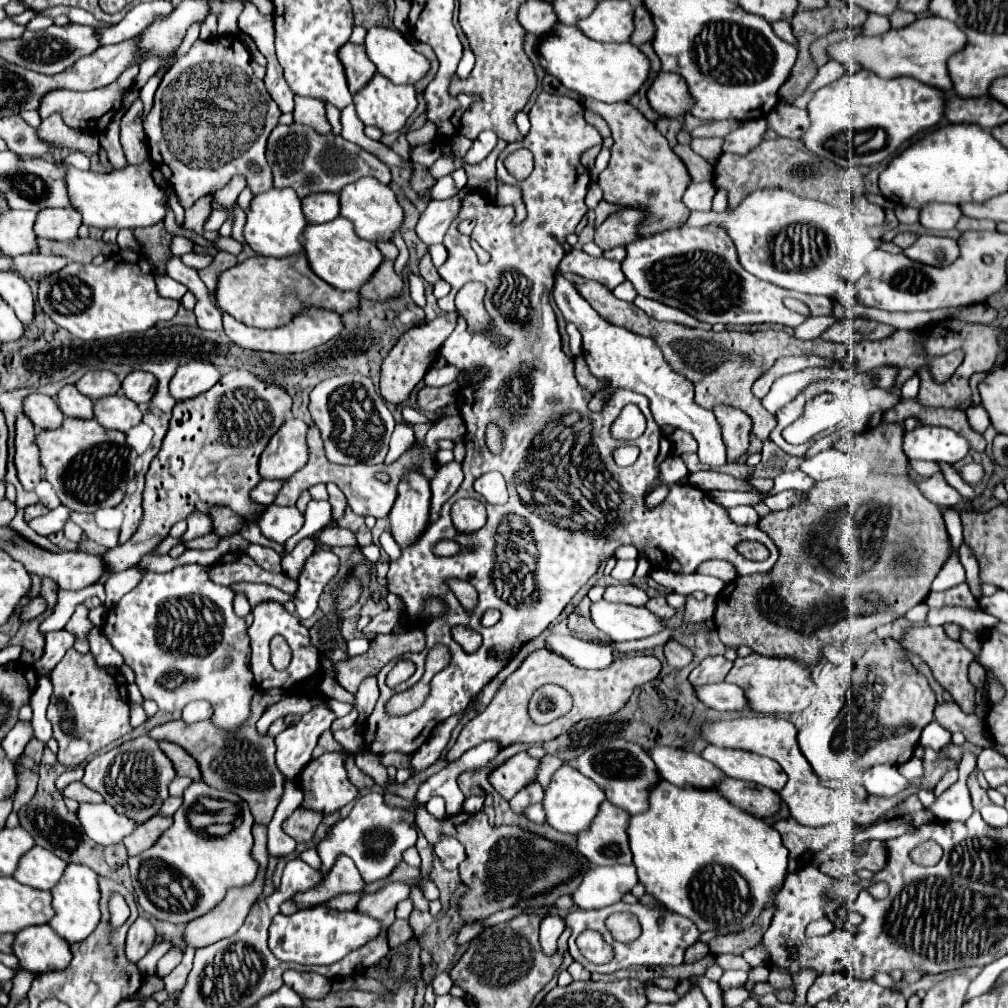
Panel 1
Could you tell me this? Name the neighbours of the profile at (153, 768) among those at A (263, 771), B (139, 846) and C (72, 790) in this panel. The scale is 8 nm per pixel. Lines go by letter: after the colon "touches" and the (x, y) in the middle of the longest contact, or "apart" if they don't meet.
A: touches (152, 737)
B: touches (147, 819)
C: touches (93, 789)

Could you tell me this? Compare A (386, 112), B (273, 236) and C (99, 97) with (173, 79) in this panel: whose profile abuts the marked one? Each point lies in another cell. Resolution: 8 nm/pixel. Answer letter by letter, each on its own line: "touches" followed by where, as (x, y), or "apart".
A: apart
B: touches (264, 192)
C: apart

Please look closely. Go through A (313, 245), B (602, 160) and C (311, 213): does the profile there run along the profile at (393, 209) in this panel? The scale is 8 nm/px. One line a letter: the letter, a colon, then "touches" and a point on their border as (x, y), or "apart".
A: touches (354, 230)
B: apart
C: touches (340, 204)

